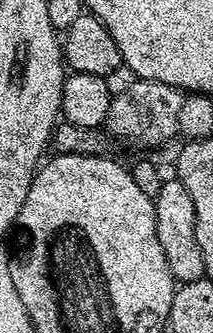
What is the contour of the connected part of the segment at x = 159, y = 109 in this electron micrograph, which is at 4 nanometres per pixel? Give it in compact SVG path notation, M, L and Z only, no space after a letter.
M137 78L126 90L122 90L122 94L112 97L106 129L110 135L136 148L154 148L167 140L177 139L180 131L178 113L182 110L184 97L181 89L166 82Z

